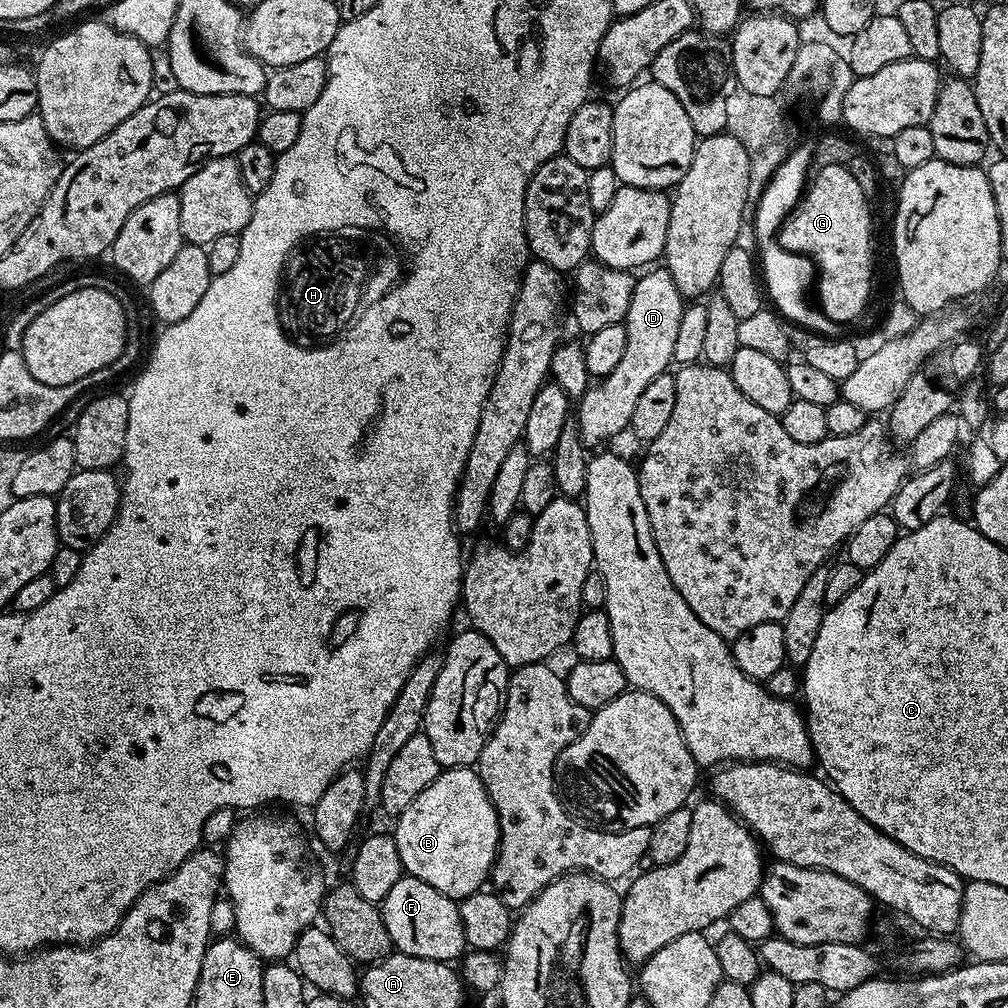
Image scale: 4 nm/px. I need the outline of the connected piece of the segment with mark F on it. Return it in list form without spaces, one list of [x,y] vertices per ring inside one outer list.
[[[405,874],[398,882],[394,882],[390,894],[386,894],[382,901],[382,911],[395,951],[405,952],[414,958],[445,962],[455,961],[465,955],[466,945],[459,903],[434,890],[434,886],[426,886],[426,882]]]

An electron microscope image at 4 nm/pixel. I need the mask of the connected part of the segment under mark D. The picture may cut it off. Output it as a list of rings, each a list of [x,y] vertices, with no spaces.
[[[663,266],[645,271],[644,277],[637,279],[630,298],[628,315],[622,321],[626,330],[626,350],[622,362],[610,370],[608,376],[593,383],[583,396],[579,397],[580,409],[575,409],[574,420],[580,429],[580,438],[585,445],[600,444],[632,423],[634,406],[642,395],[642,390],[658,378],[658,374],[669,371],[674,364],[674,341],[682,314],[686,307],[686,297],[674,284],[674,278]]]

